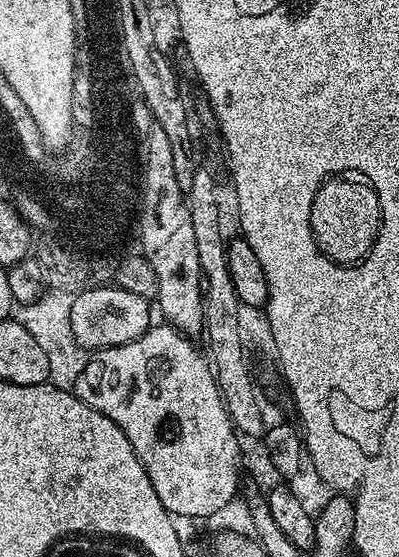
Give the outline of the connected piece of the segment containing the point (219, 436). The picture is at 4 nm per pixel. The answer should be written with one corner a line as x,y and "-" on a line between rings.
166,322
161,324
159,328
158,325
150,327
138,340
120,346
112,346
111,348
97,349
87,359
80,376
74,380
73,393
81,398
85,404
92,406
92,410
112,418
112,422
116,422
116,426
120,426
120,430
124,430
124,438
128,438
128,442
132,442
132,450
136,450
136,458
140,458
140,462
148,474
148,482
152,482
152,490
156,490
156,498
160,498
164,510
168,510
170,515
175,518
181,518
181,516
208,518
212,514
216,514
216,510
222,509
226,503
232,502
239,495
238,470
240,474
240,465
243,463
242,450
239,447
240,436
230,420
230,415
226,412
222,395
218,389
218,381
214,378
213,367
209,359
204,355
203,349
201,347
198,349
191,337
181,334
170,324

